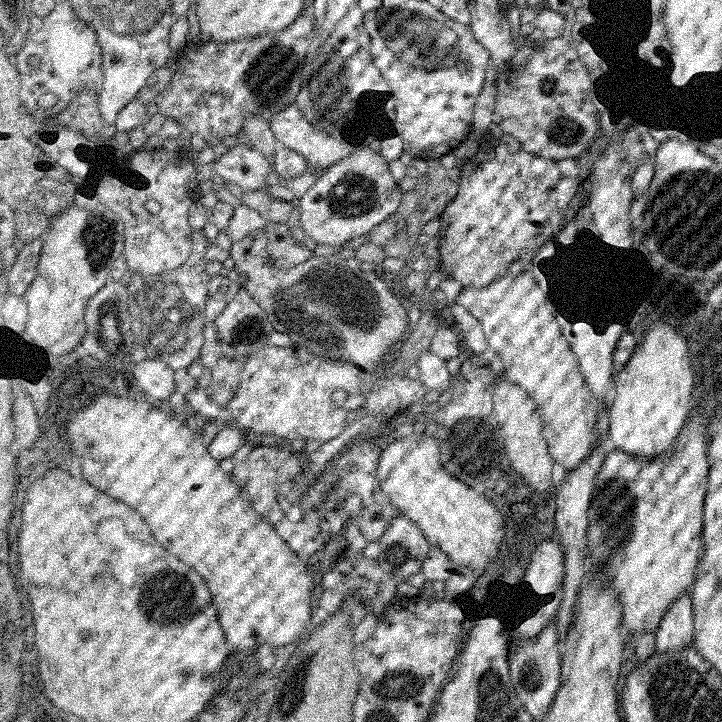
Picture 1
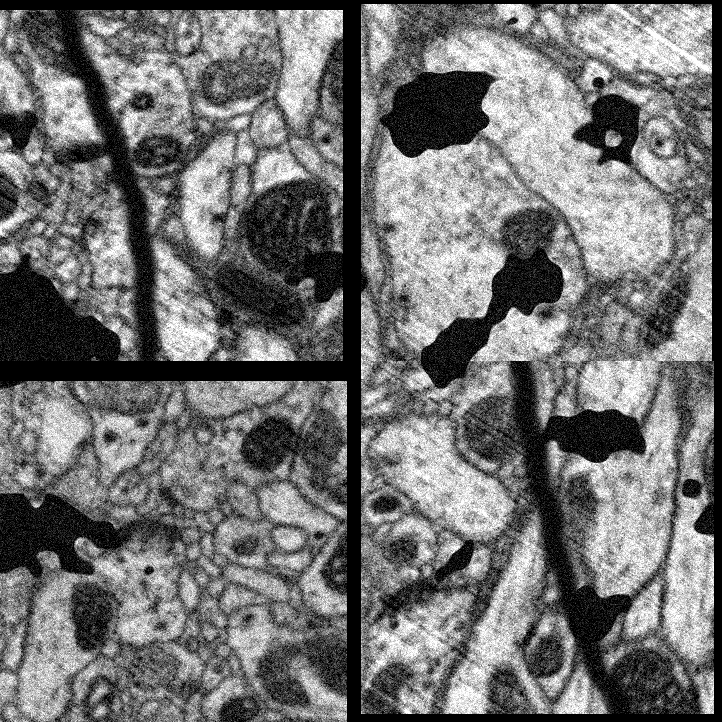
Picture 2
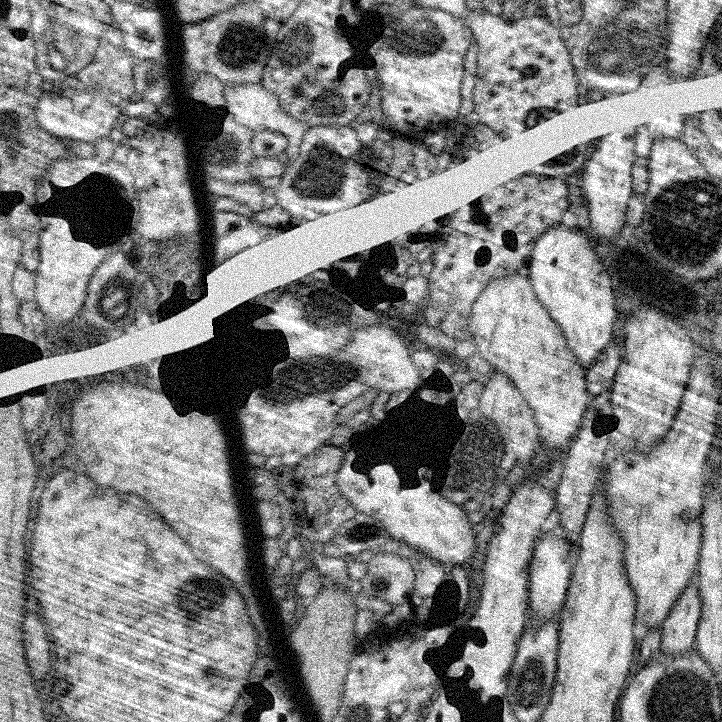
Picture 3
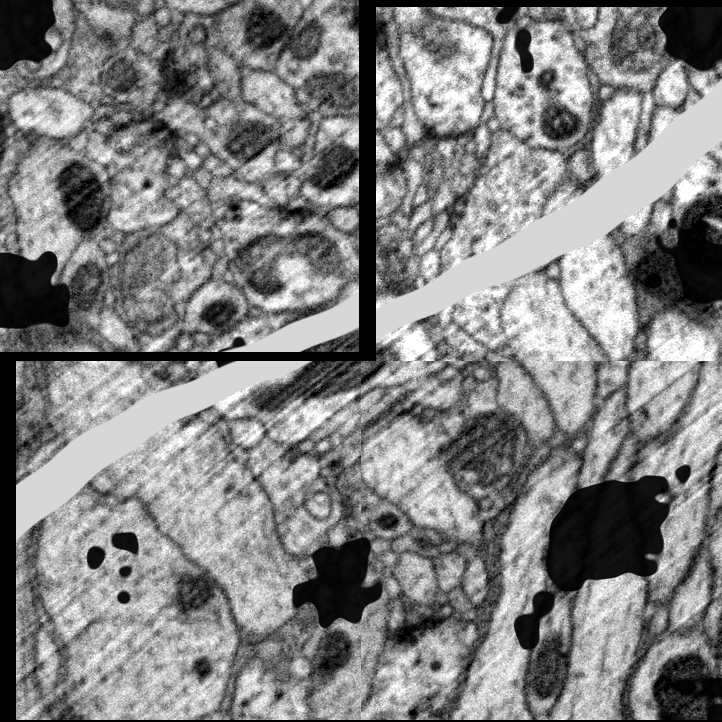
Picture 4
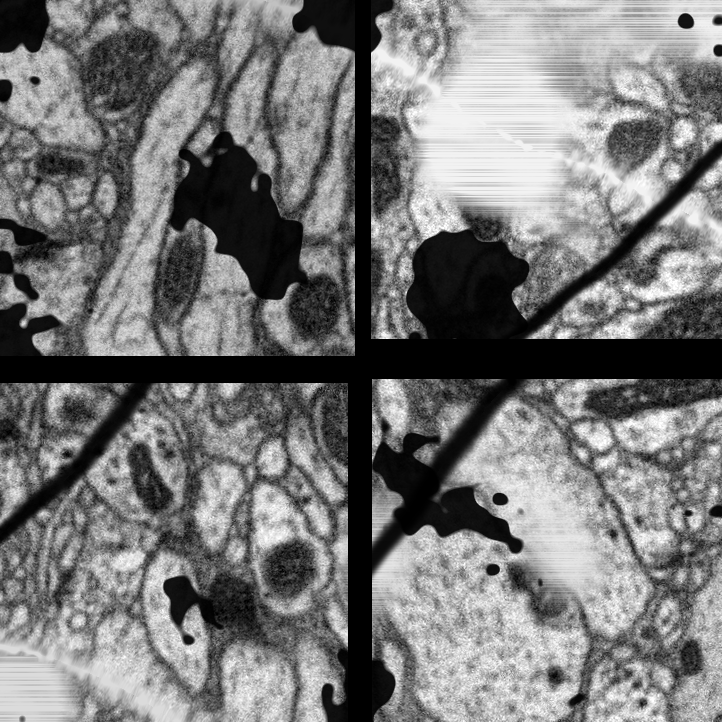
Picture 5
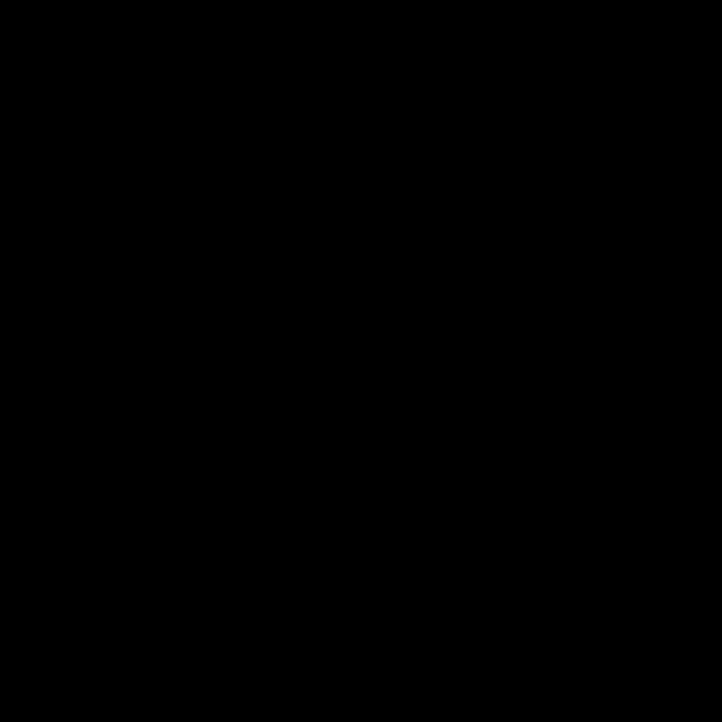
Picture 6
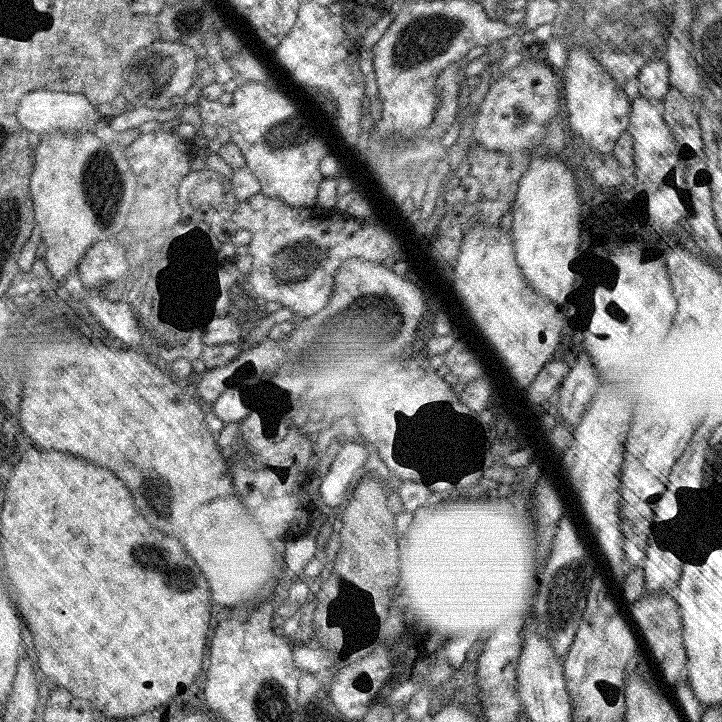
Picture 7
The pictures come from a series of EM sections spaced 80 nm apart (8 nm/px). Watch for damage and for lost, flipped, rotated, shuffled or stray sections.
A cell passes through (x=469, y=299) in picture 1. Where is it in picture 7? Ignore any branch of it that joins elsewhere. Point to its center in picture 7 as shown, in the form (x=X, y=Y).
(x=520, y=333)

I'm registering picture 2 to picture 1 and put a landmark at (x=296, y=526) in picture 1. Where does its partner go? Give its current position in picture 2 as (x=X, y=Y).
(x=666, y=164)

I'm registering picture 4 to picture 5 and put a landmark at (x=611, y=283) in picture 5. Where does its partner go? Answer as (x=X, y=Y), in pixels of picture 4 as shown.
(x=232, y=289)

